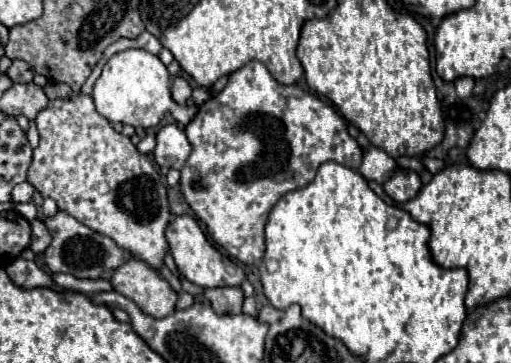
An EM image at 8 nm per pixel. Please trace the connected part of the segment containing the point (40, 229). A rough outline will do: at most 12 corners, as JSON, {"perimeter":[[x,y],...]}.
{"perimeter":[[34,219],[30,249],[34,253],[44,253],[50,245],[46,225]]}

